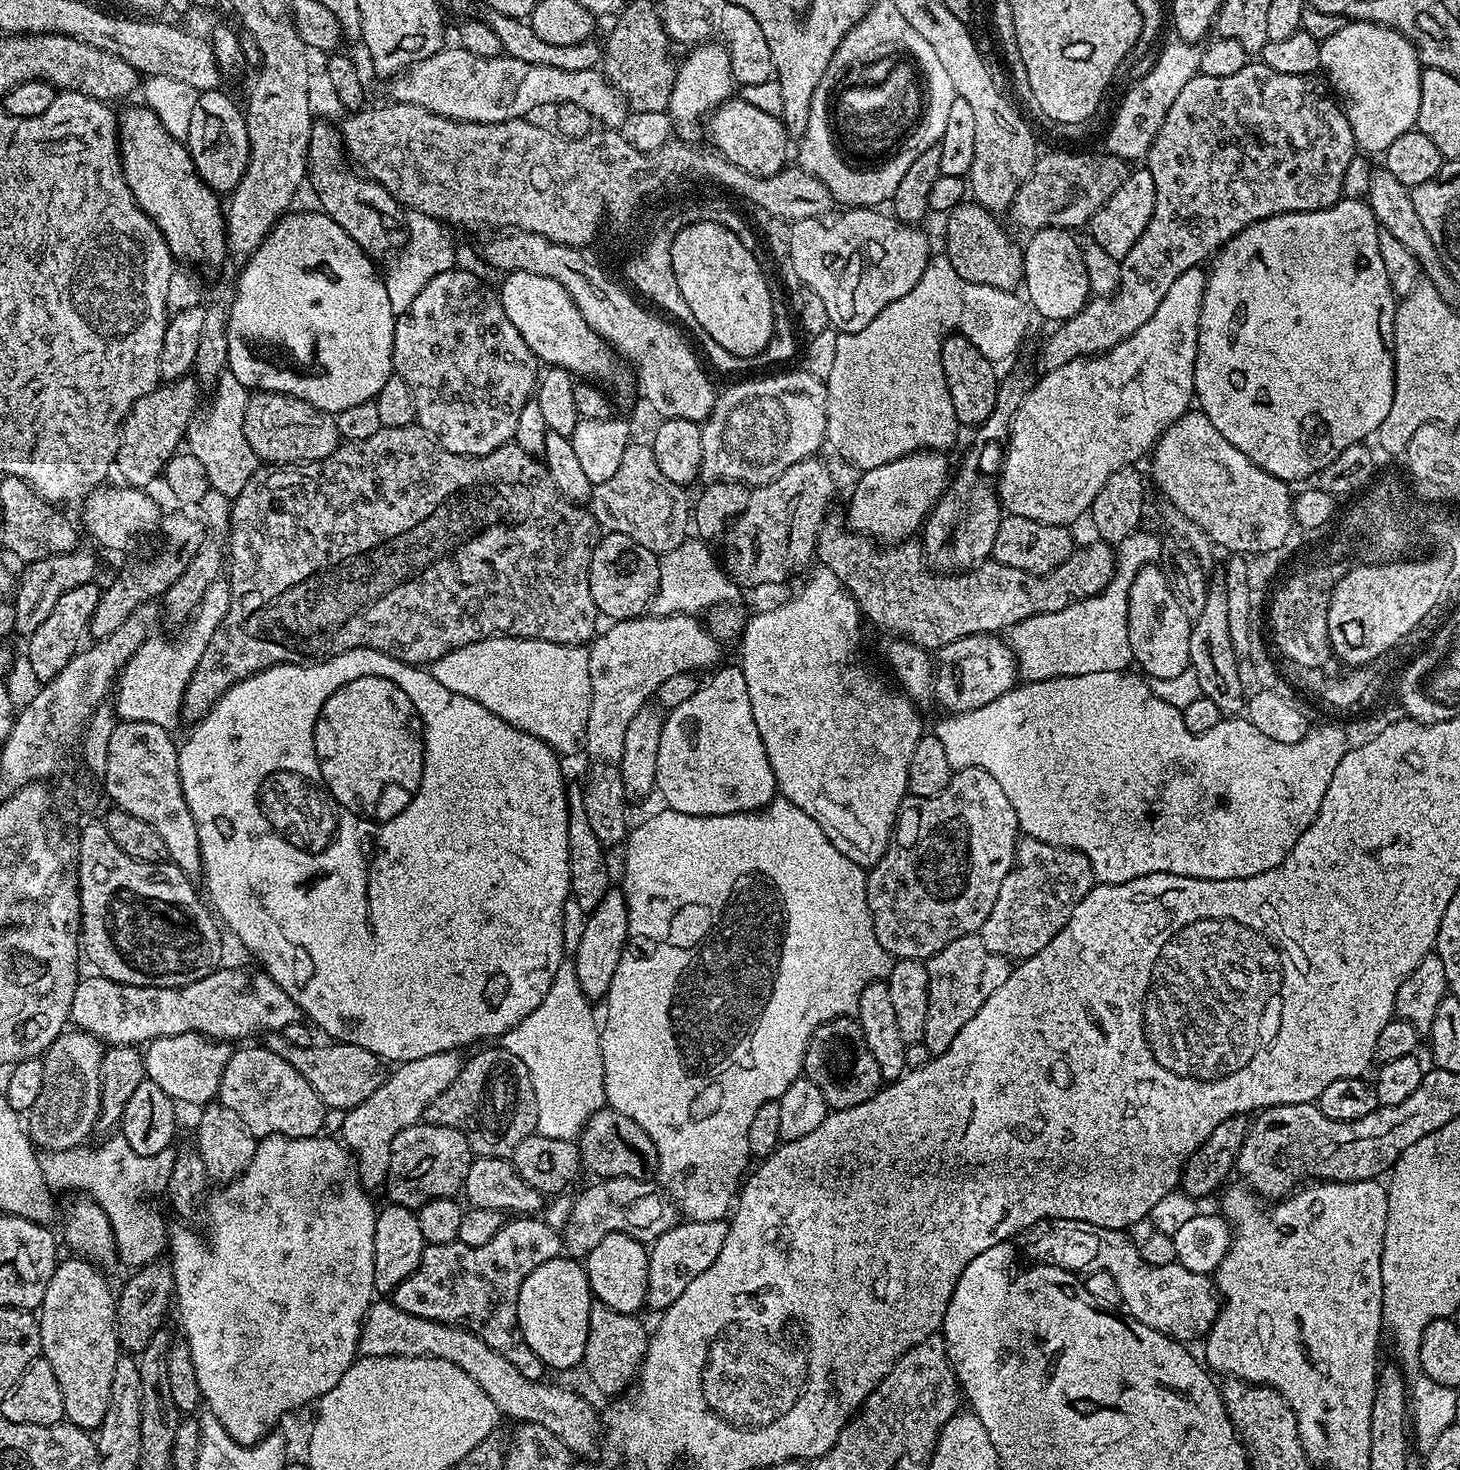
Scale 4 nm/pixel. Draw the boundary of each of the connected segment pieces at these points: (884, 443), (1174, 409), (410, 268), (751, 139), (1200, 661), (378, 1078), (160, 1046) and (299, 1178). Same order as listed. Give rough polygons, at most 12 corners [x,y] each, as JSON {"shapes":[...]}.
{"shapes":[[[947,255],[838,335],[826,444],[856,470],[962,432],[942,342],[1008,360],[1015,291]],[[1203,267],[1108,352],[1045,371],[998,473],[1071,525],[1193,407]],[[415,210],[383,277],[390,310],[405,312],[430,278],[457,263],[439,220]],[[730,98],[708,122],[716,150],[756,176],[787,165],[777,115]],[[1209,587],[1190,630],[1190,669],[1221,717],[1245,711],[1226,590]],[[268,1032],[263,1047],[286,1058],[325,1109],[366,1102],[384,1081],[362,1046],[313,1048]],[[186,1032],[143,1049],[144,1075],[174,1102],[207,1105],[234,1051]],[[269,1135],[170,1236],[203,1407],[258,1443],[358,1359],[350,1153]]]}

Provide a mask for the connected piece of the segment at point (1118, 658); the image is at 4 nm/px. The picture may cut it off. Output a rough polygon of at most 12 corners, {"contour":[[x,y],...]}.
{"contour":[[1144,531],[1118,546],[1098,595],[1031,616],[1006,640],[1025,681],[1133,663],[1130,586],[1162,556]]}

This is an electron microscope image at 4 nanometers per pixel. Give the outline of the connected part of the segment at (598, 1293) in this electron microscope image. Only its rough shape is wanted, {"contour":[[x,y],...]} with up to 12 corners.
{"contour":[[606,1234],[586,1257],[588,1285],[610,1310],[648,1299],[648,1248]]}

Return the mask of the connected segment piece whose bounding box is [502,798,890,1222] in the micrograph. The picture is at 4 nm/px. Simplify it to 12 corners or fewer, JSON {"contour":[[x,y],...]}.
{"contour":[[773,798],[626,840],[604,1029],[572,963],[502,1047],[536,1132],[638,1122],[724,1220],[754,1114],[890,957]]}

